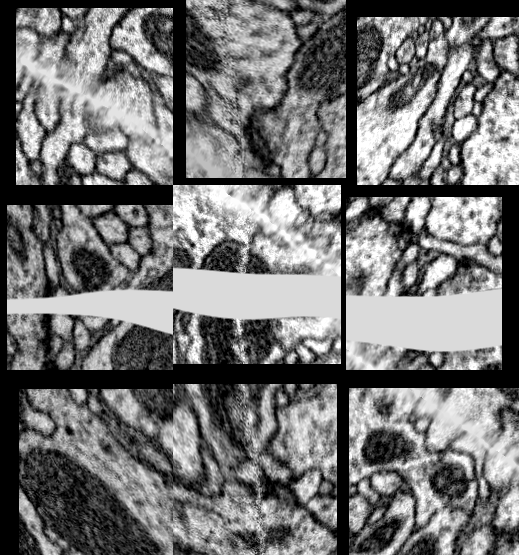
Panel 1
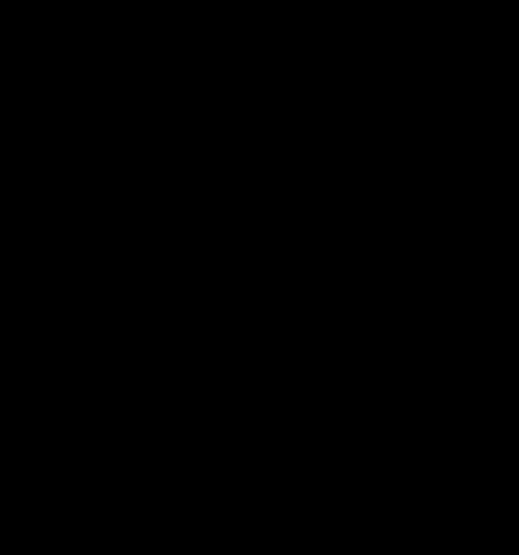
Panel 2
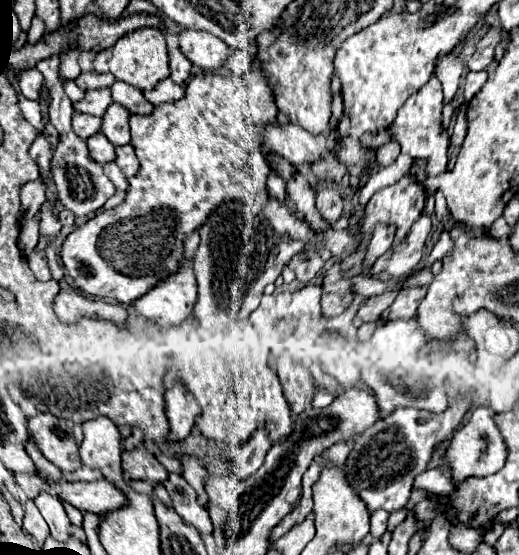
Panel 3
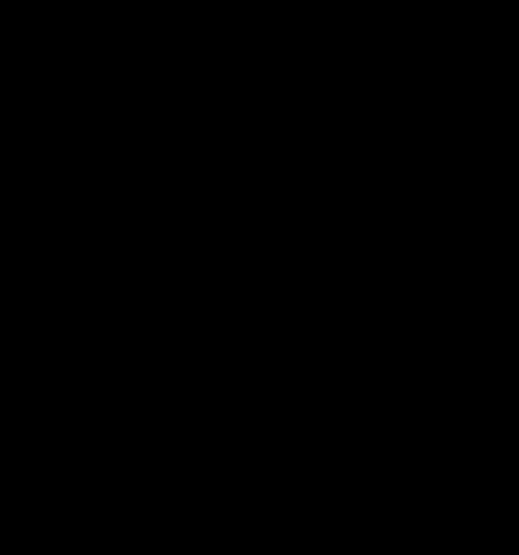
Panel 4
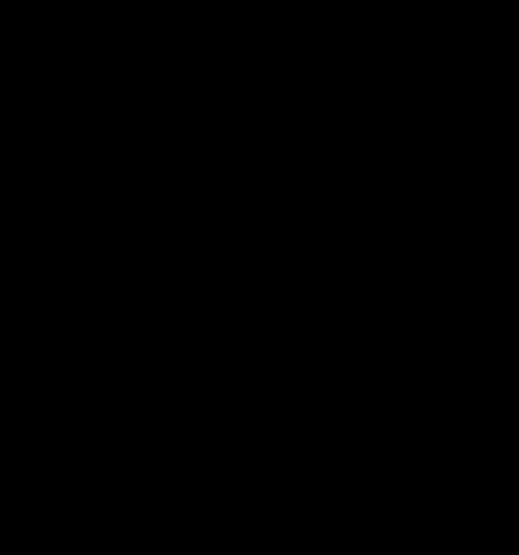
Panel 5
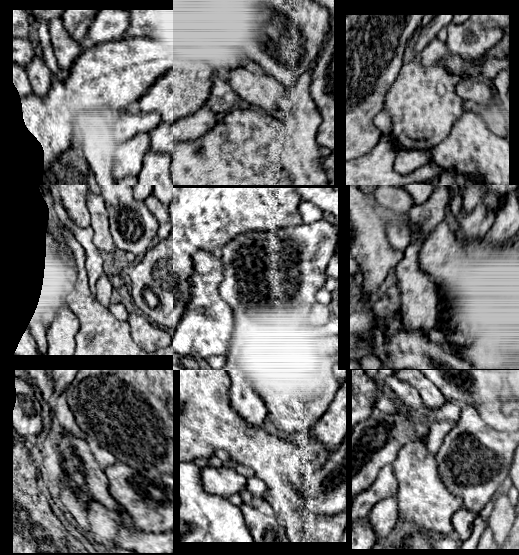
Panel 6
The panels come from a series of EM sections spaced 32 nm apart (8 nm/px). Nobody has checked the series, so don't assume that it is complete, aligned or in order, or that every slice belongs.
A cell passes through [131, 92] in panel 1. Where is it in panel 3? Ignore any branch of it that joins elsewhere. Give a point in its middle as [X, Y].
[143, 57]

